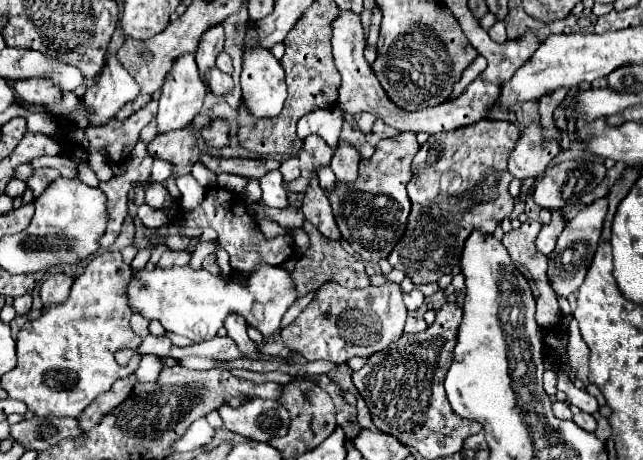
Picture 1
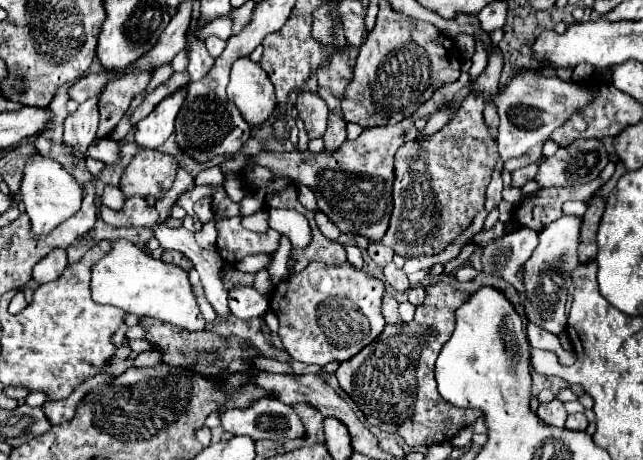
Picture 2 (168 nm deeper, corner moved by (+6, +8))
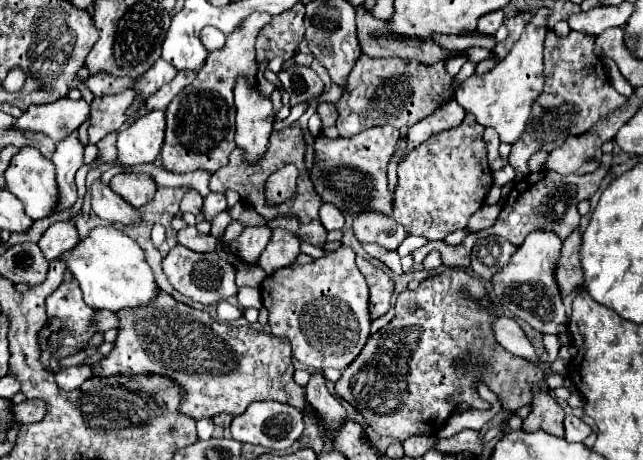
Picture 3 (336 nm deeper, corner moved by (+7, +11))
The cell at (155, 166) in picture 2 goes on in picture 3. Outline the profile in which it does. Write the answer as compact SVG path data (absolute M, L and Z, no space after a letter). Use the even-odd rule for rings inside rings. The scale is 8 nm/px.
M120 172L110 180L110 188L122 196L124 200L128 200L132 206L140 208L144 204L148 204L148 200L152 200L154 192L156 192L156 182L150 174L126 174Z

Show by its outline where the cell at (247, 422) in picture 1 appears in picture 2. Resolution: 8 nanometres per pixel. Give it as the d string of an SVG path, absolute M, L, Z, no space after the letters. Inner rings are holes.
M269 397L247 409L231 409L221 413L221 425L233 435L247 435L253 441L283 441L305 435L305 427L293 407Z

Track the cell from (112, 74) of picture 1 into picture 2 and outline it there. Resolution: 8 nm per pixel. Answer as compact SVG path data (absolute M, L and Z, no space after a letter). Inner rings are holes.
M87 99L85 103L79 105L79 109L75 113L71 113L65 119L65 133L63 133L63 145L71 149L71 155L75 159L85 159L85 151L87 147L95 141L95 133L97 133L97 99Z

